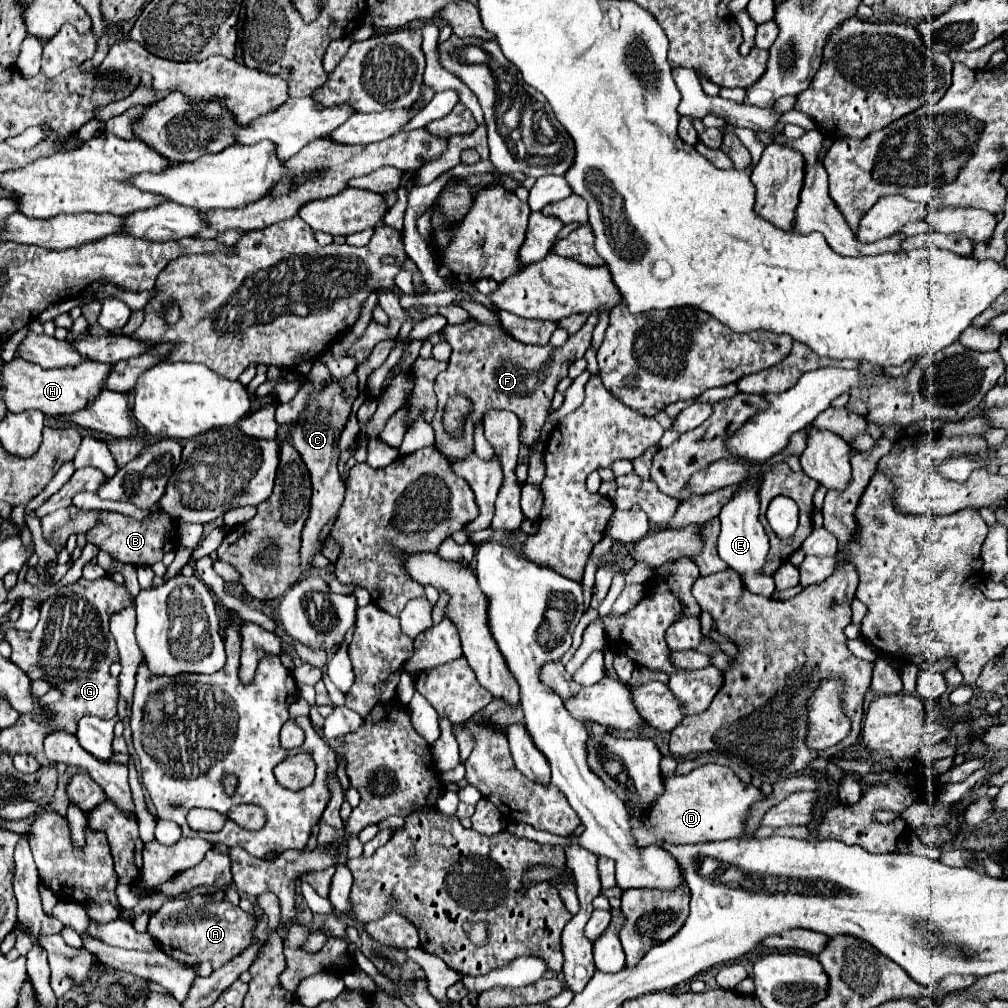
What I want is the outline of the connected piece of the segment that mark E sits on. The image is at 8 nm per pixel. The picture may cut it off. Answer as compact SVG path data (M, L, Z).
M748 477L744 481L740 481L740 485L736 485L736 491L732 495L732 499L722 507L718 519L722 521L722 531L716 543L716 551L720 555L720 559L724 563L728 563L734 571L738 571L742 575L744 587L756 595L764 595L764 597L772 597L774 593L774 579L772 577L764 577L760 573L766 555L768 555L768 535L762 527L762 523L758 521L758 511L760 511L760 499L758 499L758 487L756 487L758 477Z

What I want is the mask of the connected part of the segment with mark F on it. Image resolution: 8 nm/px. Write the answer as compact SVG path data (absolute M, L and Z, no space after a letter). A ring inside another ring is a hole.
M592 313L580 331L576 331L574 335L568 335L566 343L554 349L552 349L552 343L546 343L546 345L520 343L512 339L512 335L508 335L500 327L500 323L496 325L480 323L472 315L466 323L446 325L442 333L452 347L452 355L448 361L448 369L436 377L436 385L434 385L438 407L432 419L432 429L436 435L438 451L442 451L442 455L450 461L466 459L474 451L474 427L482 421L484 413L490 409L506 409L516 413L520 421L520 441L522 445L532 447L540 437L540 427L544 425L544 419L548 417L548 409L552 405L556 385L568 375L570 363L584 357L586 349L590 347L592 331L596 323L598 323L598 317L596 313ZM454 393L464 393L472 401L472 413L466 419L460 439L451 438L442 429L442 409L446 405L446 399Z

